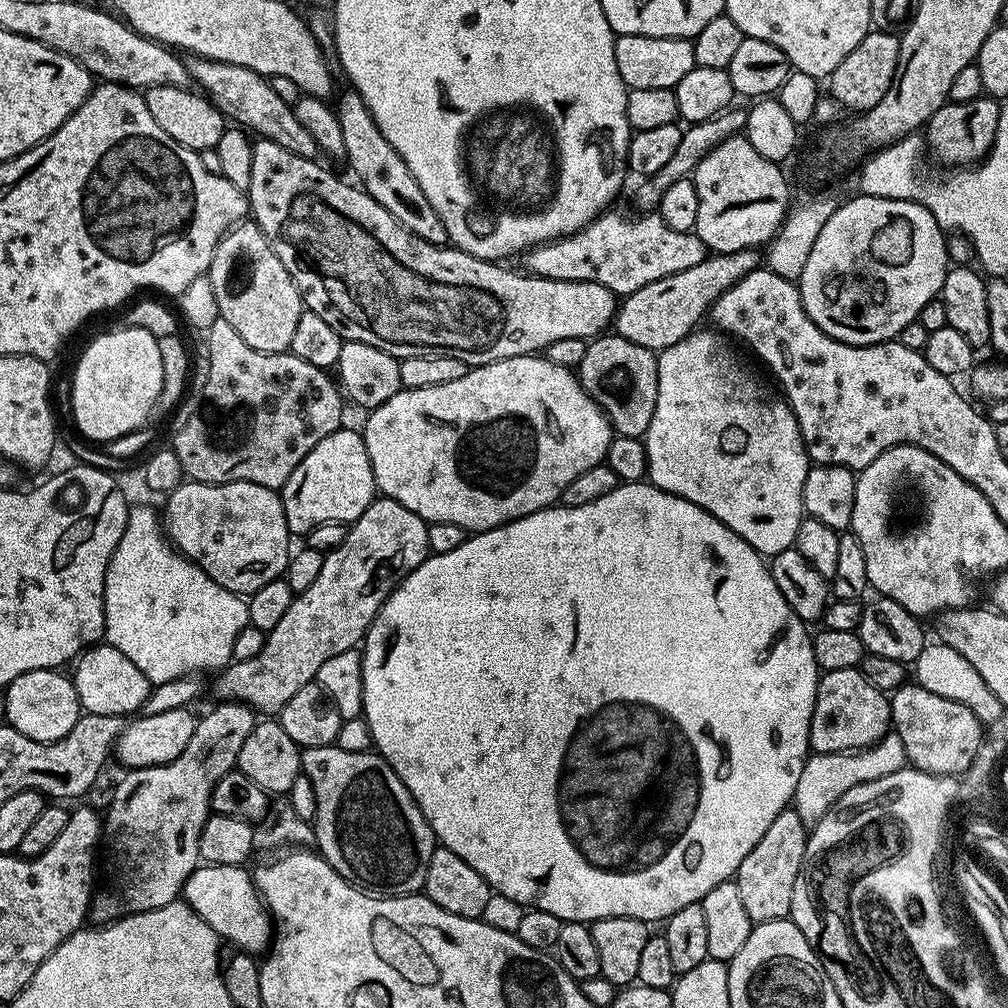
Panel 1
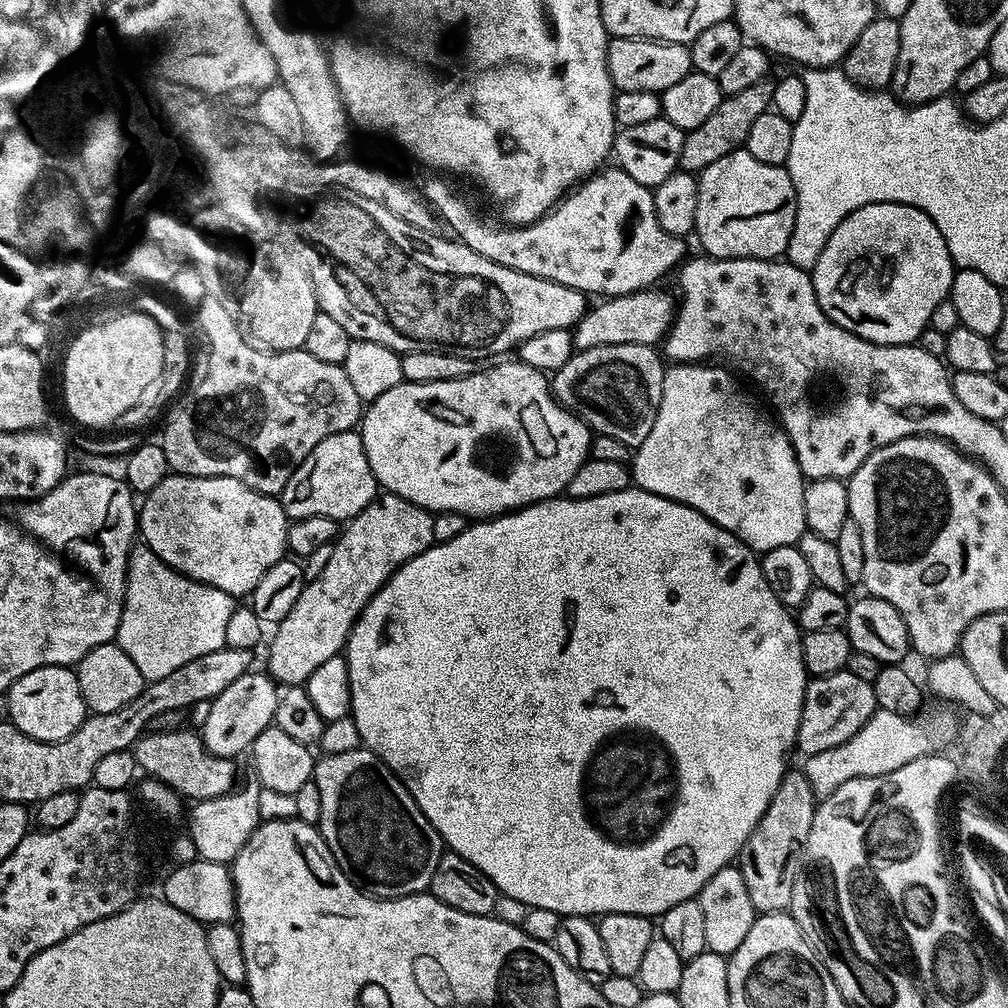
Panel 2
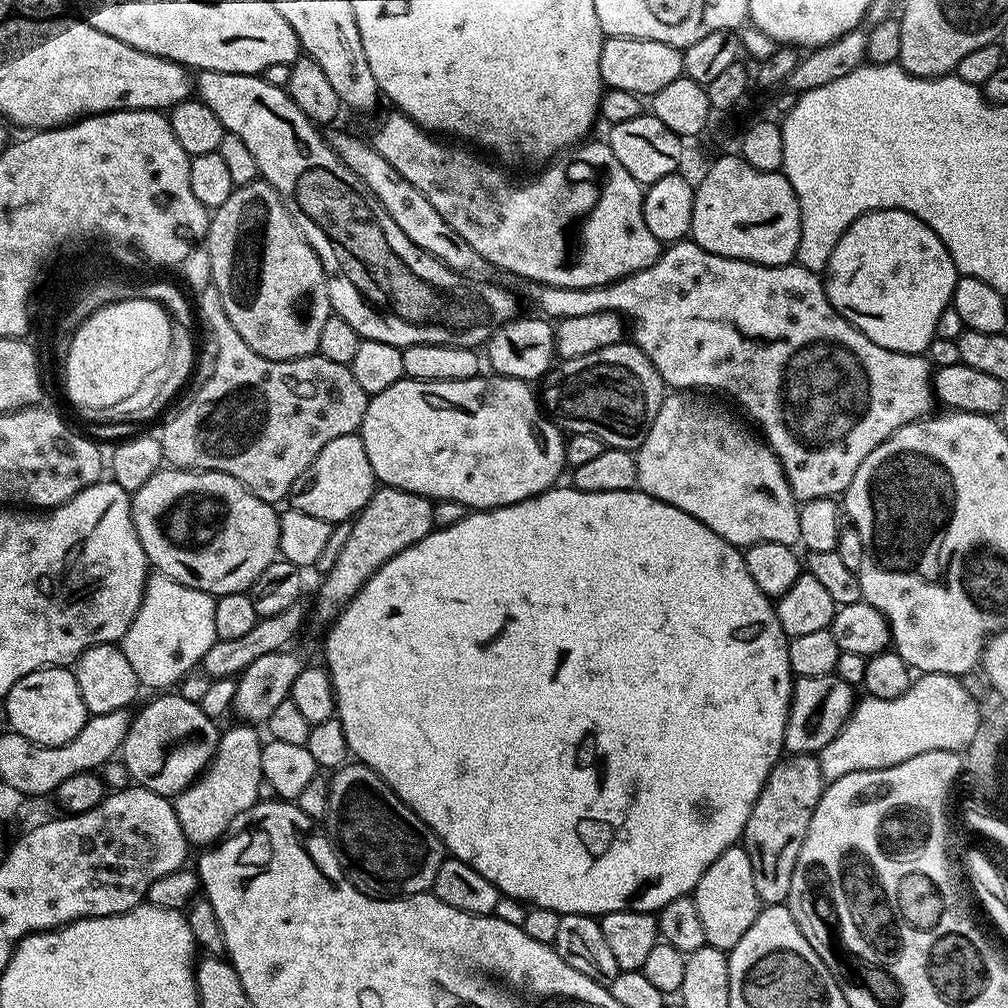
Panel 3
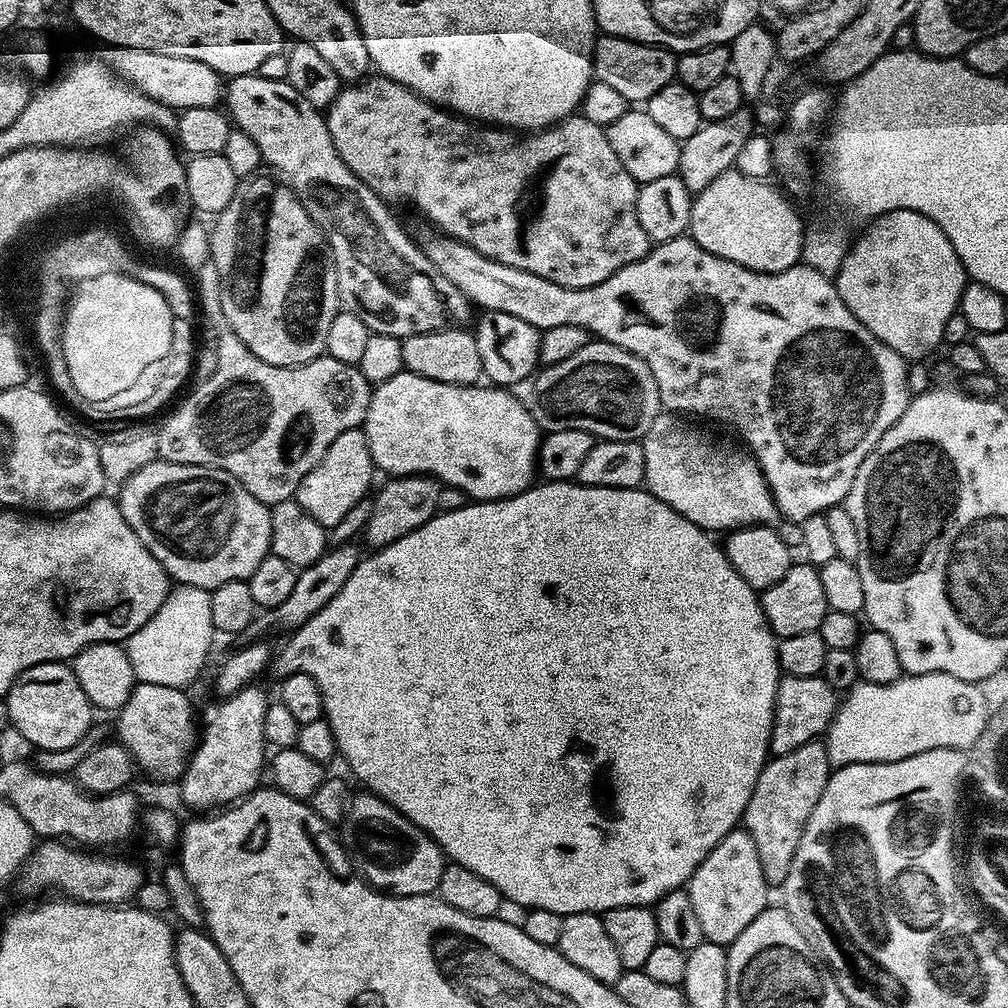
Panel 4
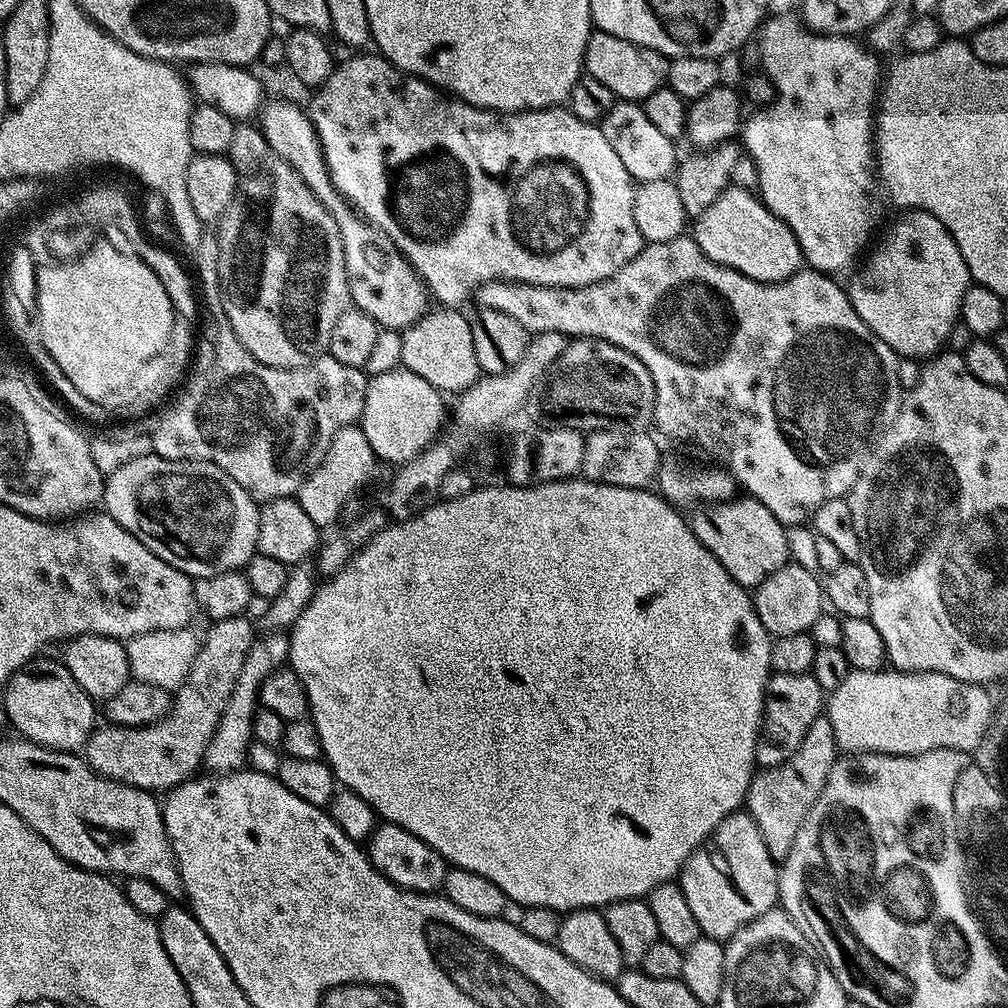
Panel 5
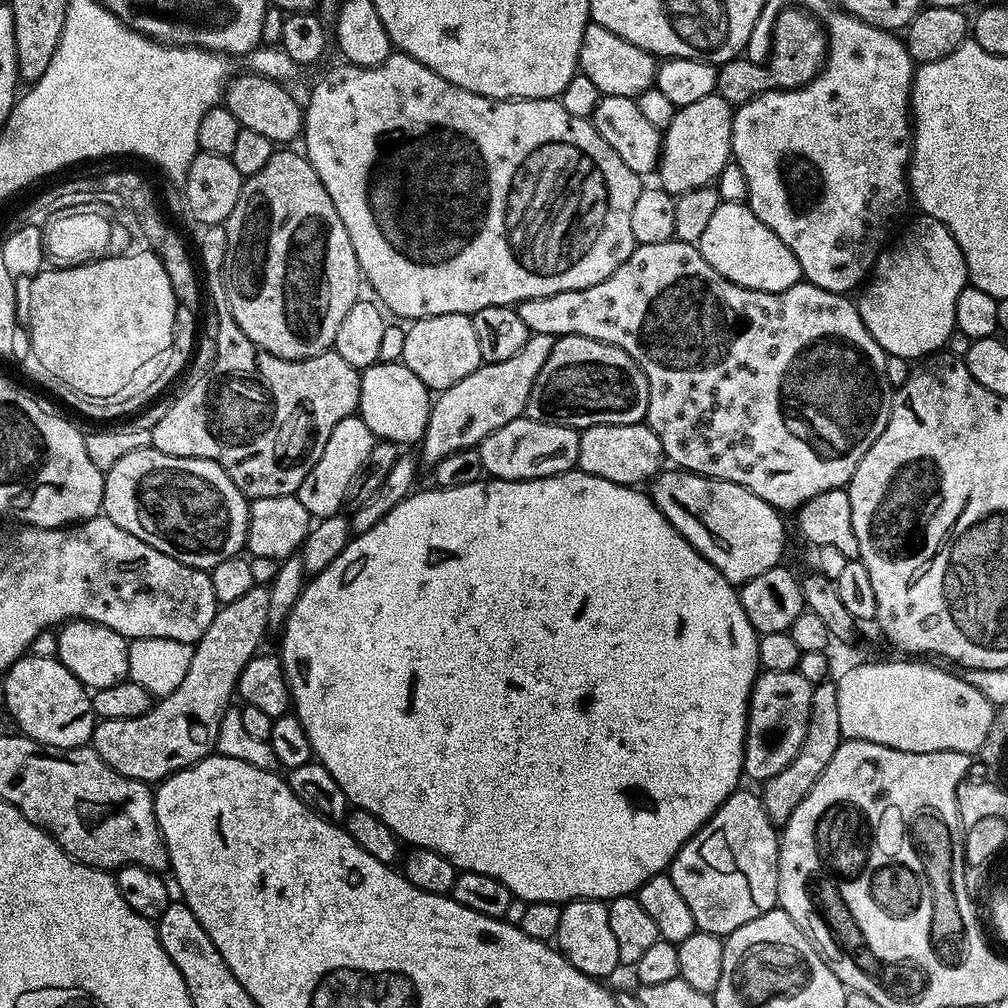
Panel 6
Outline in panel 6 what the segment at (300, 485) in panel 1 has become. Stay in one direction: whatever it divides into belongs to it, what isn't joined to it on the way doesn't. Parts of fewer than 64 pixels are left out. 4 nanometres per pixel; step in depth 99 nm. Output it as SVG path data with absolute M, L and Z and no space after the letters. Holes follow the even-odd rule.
M359 414L342 418L342 422L334 426L334 431L331 432L318 462L310 466L310 474L302 478L302 486L298 486L294 493L298 502L302 502L302 506L306 506L306 510L314 518L337 515L343 509L346 489L350 482L354 482L354 474L362 470L362 462L366 462L366 457L370 455L370 450L374 450L376 443L378 438Z

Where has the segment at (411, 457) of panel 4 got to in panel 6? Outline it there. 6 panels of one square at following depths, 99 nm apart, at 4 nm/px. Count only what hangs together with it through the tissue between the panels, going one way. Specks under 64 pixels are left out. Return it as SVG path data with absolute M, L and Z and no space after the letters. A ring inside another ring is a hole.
M377 362L361 371L358 414L380 440L401 446L419 445L431 409L430 389L403 362Z

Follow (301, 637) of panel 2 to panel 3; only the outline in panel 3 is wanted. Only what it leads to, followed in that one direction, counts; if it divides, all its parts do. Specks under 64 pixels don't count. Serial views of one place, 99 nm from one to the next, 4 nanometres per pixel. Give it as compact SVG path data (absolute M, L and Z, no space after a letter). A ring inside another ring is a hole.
M377 487L366 506L356 513L351 521L350 539L342 546L342 554L338 554L338 562L329 572L323 573L320 593L316 596L316 616L325 622L331 622L340 614L340 609L349 604L364 588L364 584L375 574L394 554L414 546L414 542L422 542L434 531L432 523L433 501L426 496L419 496L397 488Z

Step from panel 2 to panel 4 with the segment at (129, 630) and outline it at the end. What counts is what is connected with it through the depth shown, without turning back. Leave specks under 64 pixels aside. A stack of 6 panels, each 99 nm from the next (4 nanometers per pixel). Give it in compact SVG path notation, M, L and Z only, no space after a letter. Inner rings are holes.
M173 587L154 618L128 636L126 647L130 666L139 683L187 689L188 684L195 682L212 648L211 597L211 591L206 588Z

